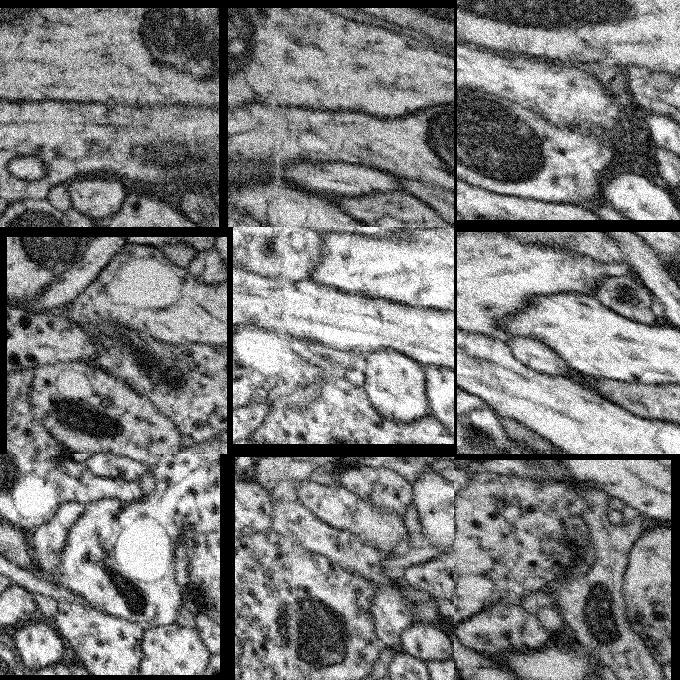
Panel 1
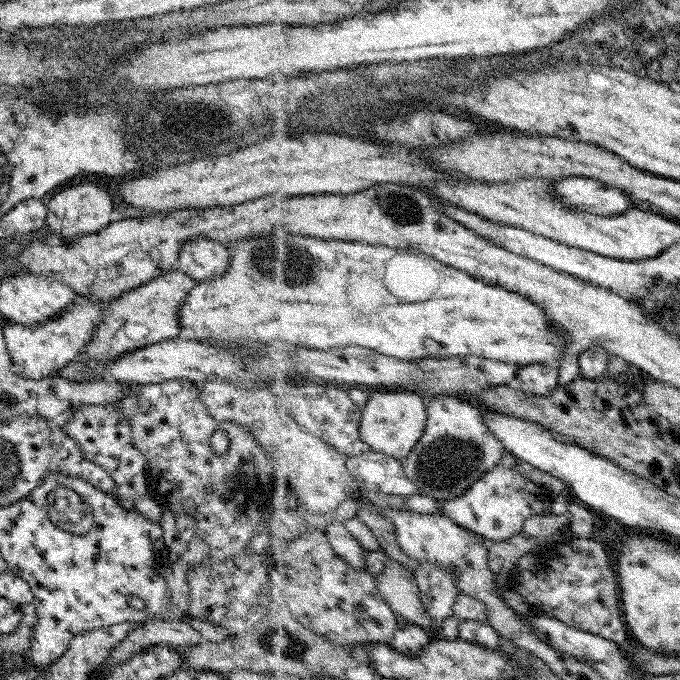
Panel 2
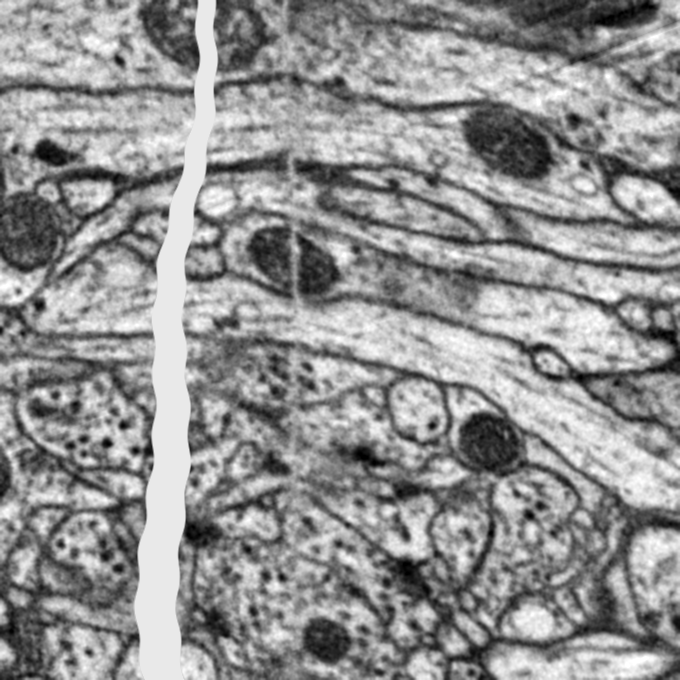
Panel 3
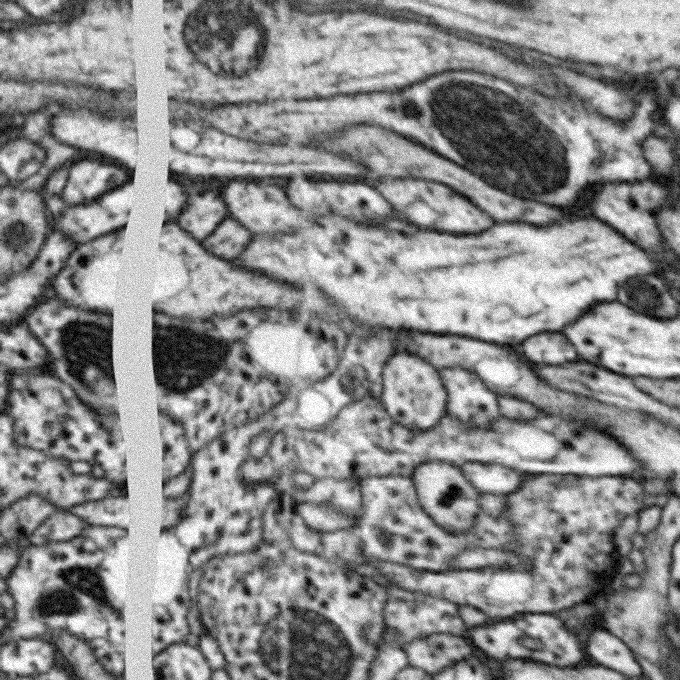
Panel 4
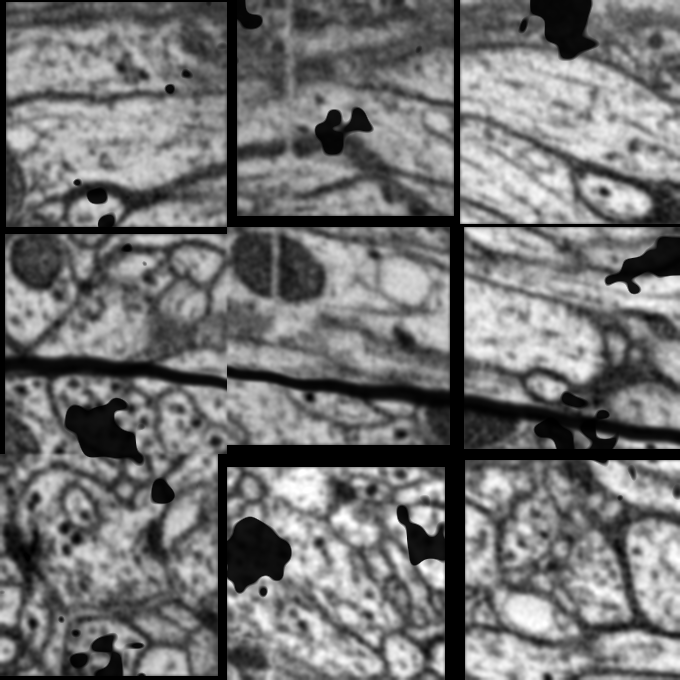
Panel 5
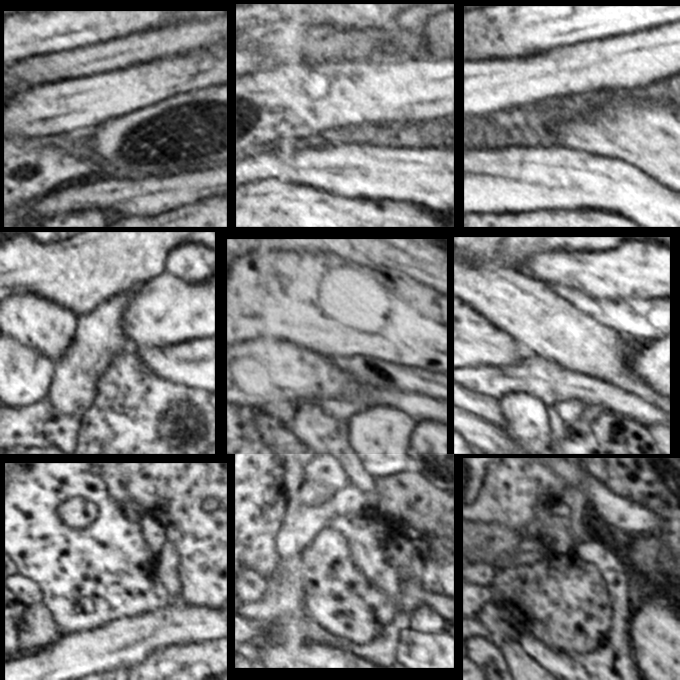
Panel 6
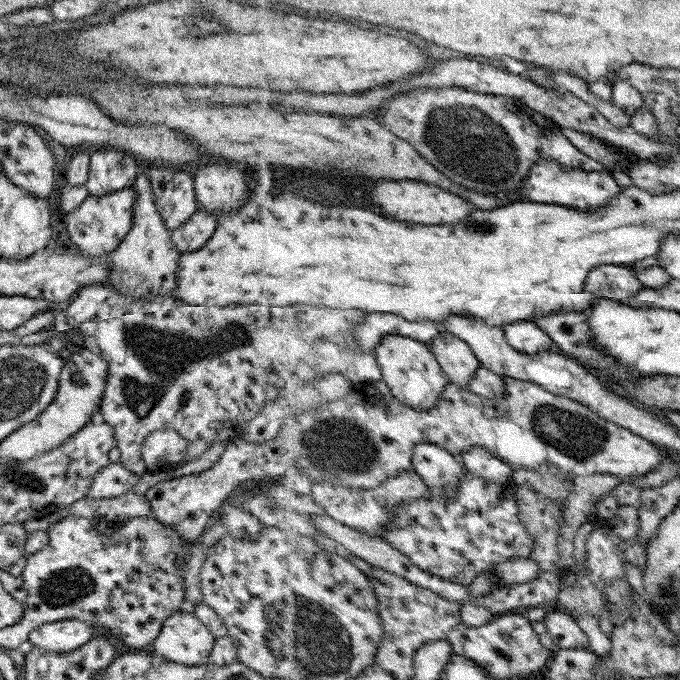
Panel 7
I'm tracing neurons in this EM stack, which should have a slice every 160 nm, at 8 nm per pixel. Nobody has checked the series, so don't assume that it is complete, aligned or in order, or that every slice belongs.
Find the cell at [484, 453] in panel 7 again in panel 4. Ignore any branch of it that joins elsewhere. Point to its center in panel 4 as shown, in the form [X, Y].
[492, 478]

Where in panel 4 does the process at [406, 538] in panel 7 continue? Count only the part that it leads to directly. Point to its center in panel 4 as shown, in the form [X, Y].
[397, 529]

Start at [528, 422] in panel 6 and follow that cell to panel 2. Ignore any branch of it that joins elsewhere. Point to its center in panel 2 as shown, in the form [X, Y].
[540, 380]

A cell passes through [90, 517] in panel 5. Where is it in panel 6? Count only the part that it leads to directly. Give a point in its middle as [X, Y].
[77, 513]

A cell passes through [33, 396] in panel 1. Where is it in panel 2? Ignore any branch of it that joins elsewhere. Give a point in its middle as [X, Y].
[104, 437]

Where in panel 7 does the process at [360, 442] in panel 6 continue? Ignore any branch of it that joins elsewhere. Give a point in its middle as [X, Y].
[411, 370]

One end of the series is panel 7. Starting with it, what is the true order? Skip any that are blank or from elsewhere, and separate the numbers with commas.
7, 4, 1, 3, 5, 2, 6

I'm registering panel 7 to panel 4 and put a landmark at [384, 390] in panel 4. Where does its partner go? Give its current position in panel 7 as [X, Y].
[380, 381]

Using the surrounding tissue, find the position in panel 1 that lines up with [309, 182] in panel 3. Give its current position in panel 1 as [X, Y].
[293, 192]

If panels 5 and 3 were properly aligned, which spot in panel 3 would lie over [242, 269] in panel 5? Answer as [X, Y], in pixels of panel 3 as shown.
[261, 264]

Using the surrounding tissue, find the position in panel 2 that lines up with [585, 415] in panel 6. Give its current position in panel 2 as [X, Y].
[595, 390]

